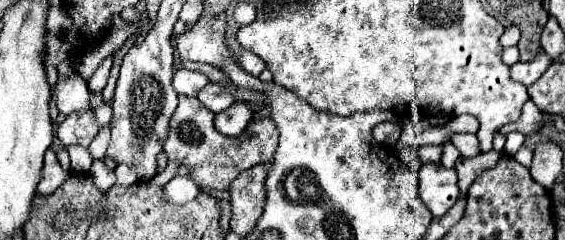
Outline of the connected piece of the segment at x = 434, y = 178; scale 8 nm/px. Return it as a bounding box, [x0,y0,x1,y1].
[419,165,457,218]

